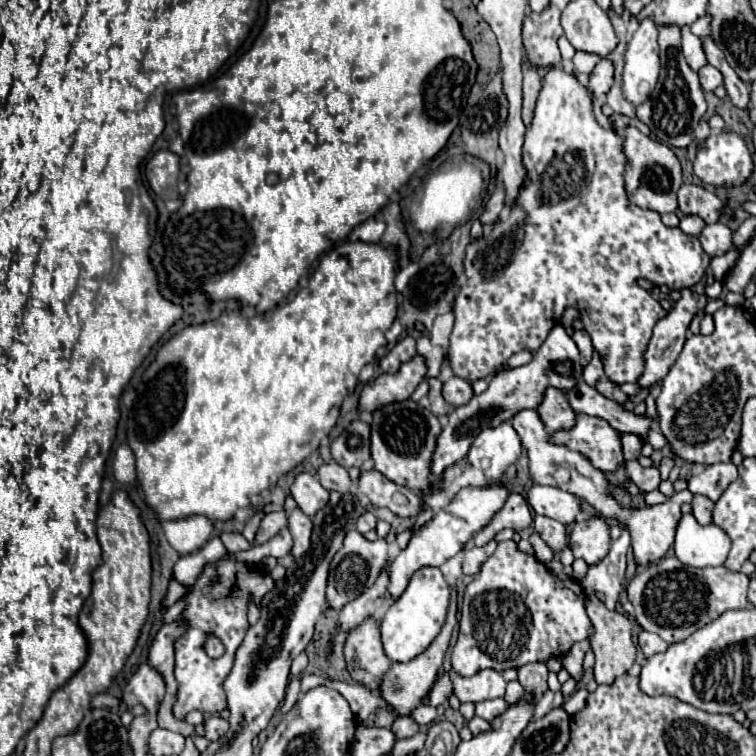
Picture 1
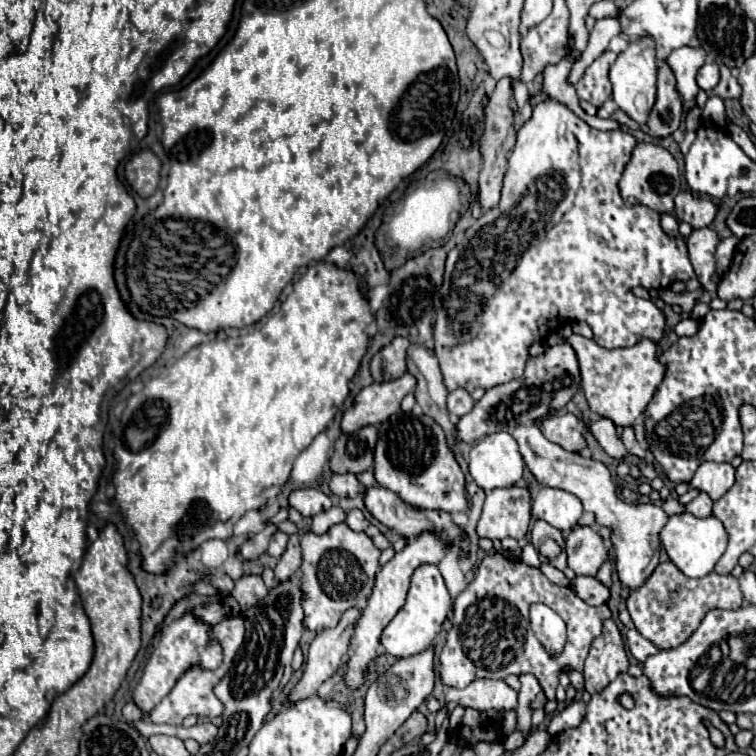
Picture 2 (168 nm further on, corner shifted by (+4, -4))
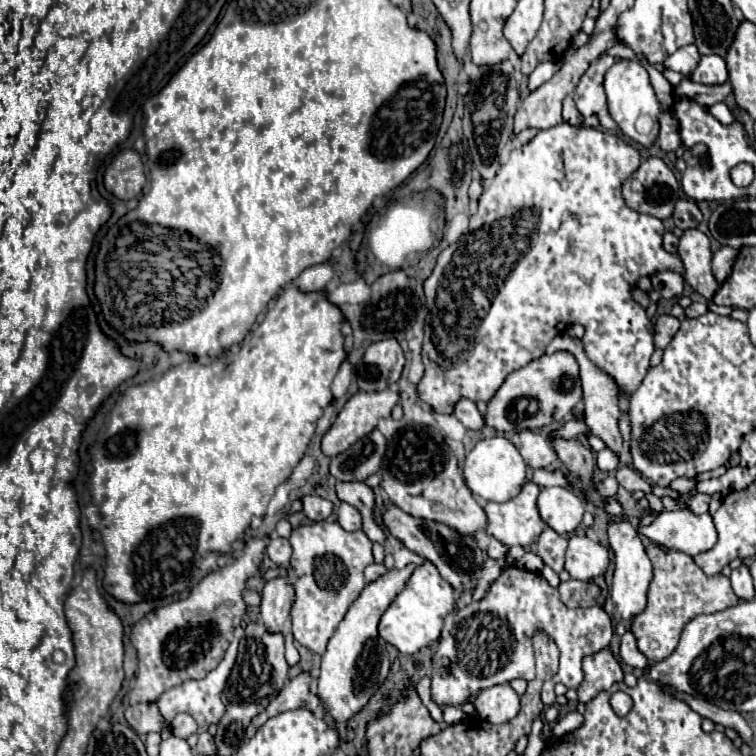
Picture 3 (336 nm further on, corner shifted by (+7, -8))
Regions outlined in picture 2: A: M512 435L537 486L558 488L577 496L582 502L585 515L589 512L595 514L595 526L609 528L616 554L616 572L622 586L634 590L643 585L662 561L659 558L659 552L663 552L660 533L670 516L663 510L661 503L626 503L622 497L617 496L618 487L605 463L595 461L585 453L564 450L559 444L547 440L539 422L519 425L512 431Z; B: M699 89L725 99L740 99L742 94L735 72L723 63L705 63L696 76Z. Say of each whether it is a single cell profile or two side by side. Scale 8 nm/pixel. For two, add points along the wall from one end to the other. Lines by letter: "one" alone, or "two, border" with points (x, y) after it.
A: one
B: two, border (718, 63), (719, 79), (712, 92)

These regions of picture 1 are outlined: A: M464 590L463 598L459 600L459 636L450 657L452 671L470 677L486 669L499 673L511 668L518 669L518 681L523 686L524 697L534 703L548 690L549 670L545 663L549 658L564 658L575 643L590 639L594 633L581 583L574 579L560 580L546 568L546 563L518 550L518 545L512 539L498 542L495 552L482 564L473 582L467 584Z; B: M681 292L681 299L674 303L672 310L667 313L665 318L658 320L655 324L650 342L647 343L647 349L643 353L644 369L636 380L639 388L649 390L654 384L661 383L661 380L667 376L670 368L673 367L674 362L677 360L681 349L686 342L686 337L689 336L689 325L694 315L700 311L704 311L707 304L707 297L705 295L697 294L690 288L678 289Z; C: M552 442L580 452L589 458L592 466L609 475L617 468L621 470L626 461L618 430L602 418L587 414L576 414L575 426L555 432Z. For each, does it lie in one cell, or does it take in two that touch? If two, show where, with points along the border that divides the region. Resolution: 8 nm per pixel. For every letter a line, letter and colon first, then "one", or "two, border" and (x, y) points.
A: two, border (544, 663), (539, 661), (530, 662), (517, 668)
B: one
C: one

